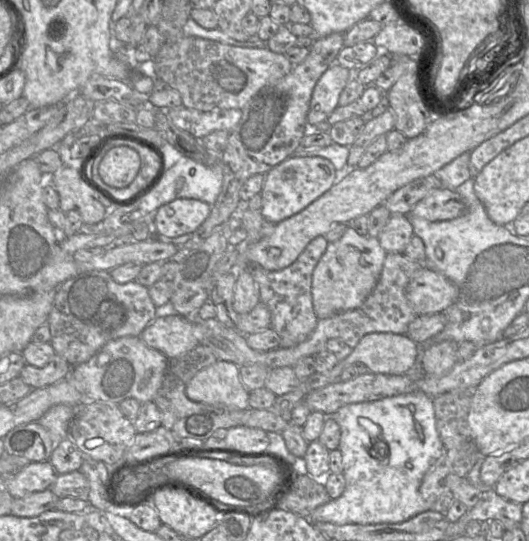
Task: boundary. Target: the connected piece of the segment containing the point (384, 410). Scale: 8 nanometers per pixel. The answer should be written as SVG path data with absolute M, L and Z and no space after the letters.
M416 391L408 394L386 397L372 402L348 404L341 407L332 416L327 417L333 417L341 429L341 438L338 449L340 450L343 459L345 489L340 497L331 499L326 504L323 504L312 511L308 518L312 523L328 522L336 525L400 523L426 511L426 503L420 495L419 488L427 470L442 454L442 442L436 427L433 398L421 391Z

